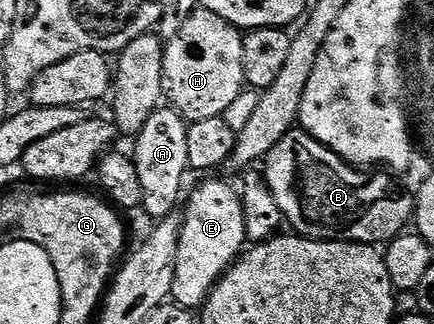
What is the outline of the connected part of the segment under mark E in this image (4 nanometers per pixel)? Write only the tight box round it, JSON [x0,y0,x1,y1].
[170,179,248,308]

